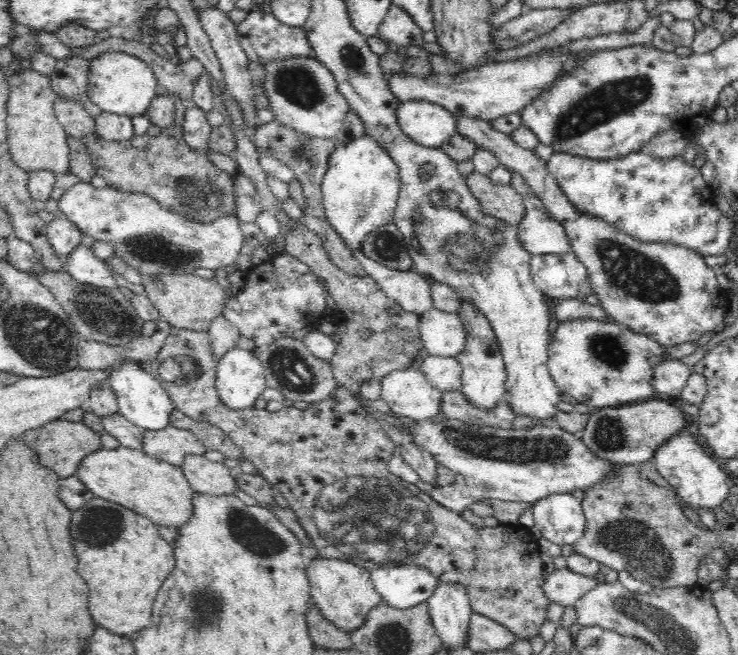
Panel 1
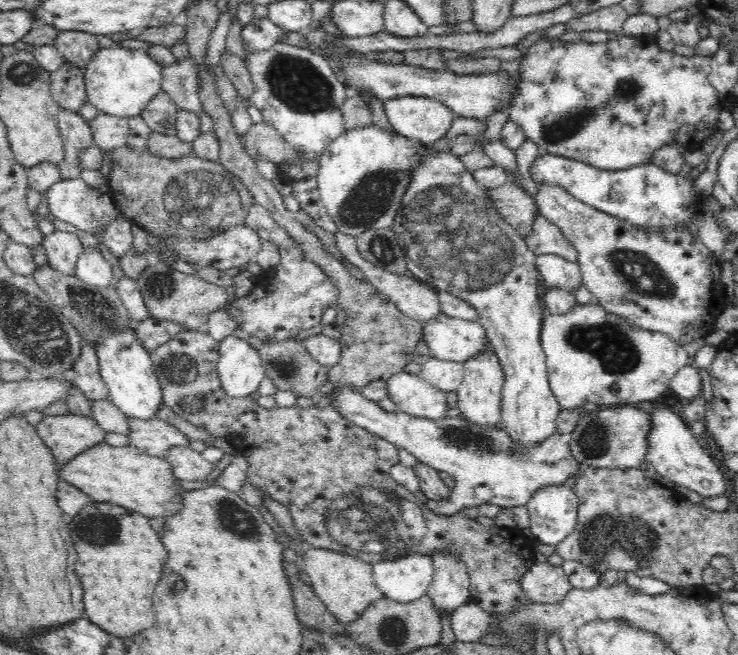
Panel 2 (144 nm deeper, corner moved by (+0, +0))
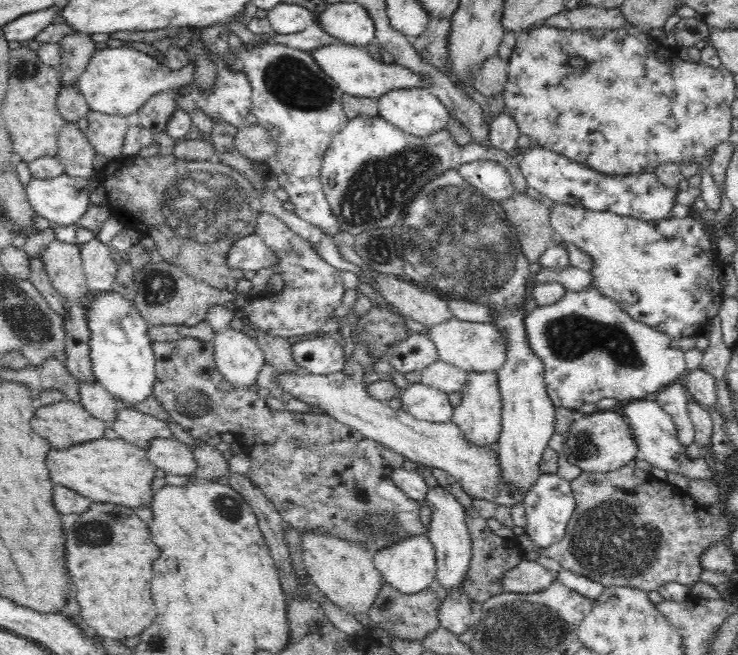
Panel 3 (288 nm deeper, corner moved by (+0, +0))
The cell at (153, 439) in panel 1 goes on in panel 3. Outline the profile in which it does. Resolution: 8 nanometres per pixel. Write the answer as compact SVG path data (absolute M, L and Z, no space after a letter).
M118 408L116 418L108 428L112 428L118 438L140 448L148 448L148 442L152 438L174 438L168 428L168 422L156 420L148 414L140 414L128 408Z

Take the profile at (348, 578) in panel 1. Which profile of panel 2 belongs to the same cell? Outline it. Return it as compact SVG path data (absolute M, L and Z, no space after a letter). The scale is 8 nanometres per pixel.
M306 546L304 560L306 560L304 570L312 580L312 588L316 596L344 624L356 622L376 600L384 598L384 592L376 586L372 562L366 562L358 556L352 556L340 550L328 550L328 548L316 548L316 546Z

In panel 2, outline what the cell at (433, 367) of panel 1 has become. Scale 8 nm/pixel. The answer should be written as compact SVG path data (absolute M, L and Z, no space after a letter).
M432 356L422 364L420 380L442 390L444 394L456 392L464 382L464 366L456 362L440 362Z

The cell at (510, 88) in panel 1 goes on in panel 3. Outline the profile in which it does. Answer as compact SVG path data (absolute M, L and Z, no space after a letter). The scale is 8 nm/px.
M336 42L336 44L326 44L326 46L310 50L310 56L322 68L322 72L326 72L346 94L356 96L356 98L376 98L378 100L378 98L382 98L382 94L386 94L390 90L398 90L398 88L426 88L418 74L410 72L404 66L398 66L396 62L390 66L390 64L374 60L368 54L366 46L360 48L360 46Z

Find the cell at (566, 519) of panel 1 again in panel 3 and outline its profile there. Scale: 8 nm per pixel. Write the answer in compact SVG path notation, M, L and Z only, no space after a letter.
M542 474L538 484L526 496L524 506L526 506L526 518L528 518L526 534L530 534L530 538L536 542L538 548L548 548L548 546L554 546L554 542L564 538L570 518L576 512L576 498L572 494L570 482L566 482L558 474Z

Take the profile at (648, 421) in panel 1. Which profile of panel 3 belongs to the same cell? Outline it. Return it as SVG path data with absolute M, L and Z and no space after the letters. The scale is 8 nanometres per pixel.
M608 410L578 418L564 436L564 448L568 462L578 466L582 472L614 472L638 456L638 446L626 420Z

